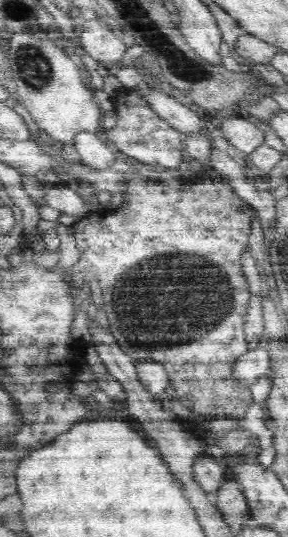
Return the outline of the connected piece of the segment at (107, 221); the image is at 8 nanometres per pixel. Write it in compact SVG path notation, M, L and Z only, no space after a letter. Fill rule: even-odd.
M217 170L199 175L195 185L185 191L171 187L163 189L159 177L148 180L133 179L127 187L127 203L123 211L93 212L72 225L75 245L80 253L78 263L72 266L78 273L91 273L98 281L110 334L123 351L131 349L134 361L156 361L167 369L168 381L179 401L189 409L189 393L231 393L233 409L193 409L205 417L241 419L252 404L251 393L237 387L231 379L233 363L247 349L243 323L248 319L249 285L243 277L239 257L249 245L253 209L225 184ZM165 347L167 353L157 353Z

